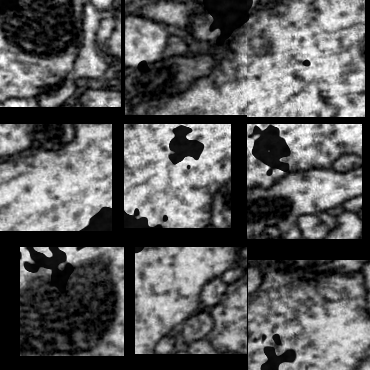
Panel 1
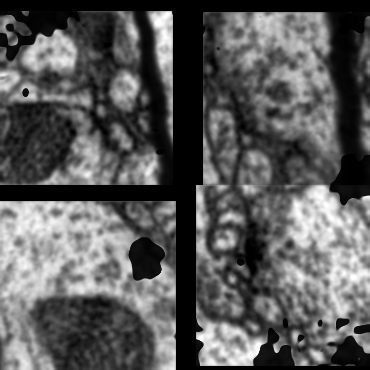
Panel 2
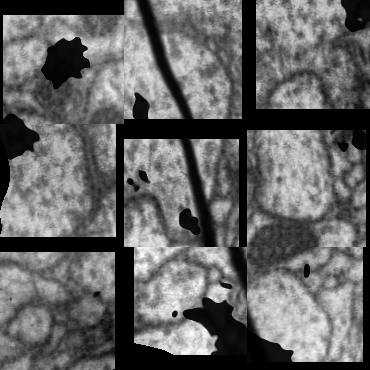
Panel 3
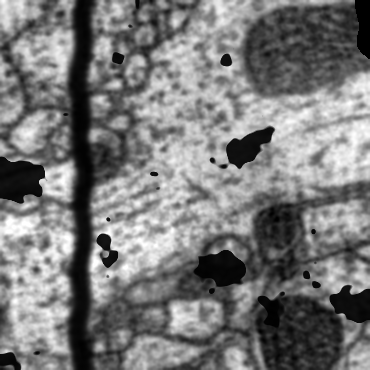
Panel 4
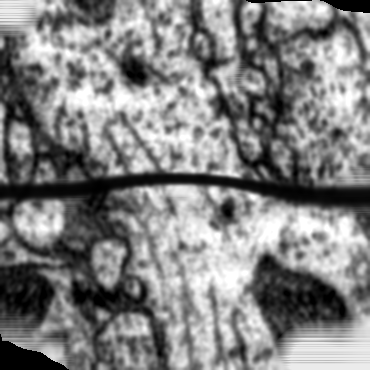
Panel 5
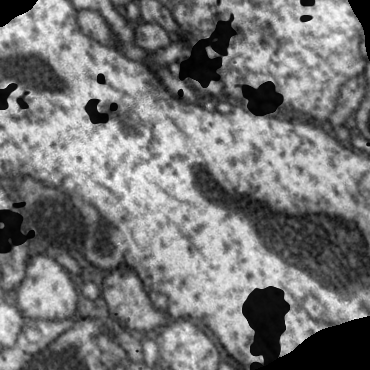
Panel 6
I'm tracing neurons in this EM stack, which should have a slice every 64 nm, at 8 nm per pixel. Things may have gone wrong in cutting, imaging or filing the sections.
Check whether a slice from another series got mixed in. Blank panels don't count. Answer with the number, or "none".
3

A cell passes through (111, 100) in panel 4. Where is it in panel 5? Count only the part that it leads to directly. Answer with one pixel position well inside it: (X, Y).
(281, 158)

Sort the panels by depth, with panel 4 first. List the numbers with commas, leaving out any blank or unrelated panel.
4, 1, 2, 5, 6

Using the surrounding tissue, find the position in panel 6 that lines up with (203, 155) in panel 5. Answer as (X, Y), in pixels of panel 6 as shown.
(142, 123)

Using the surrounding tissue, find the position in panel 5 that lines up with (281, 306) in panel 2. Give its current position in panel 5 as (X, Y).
(294, 162)

